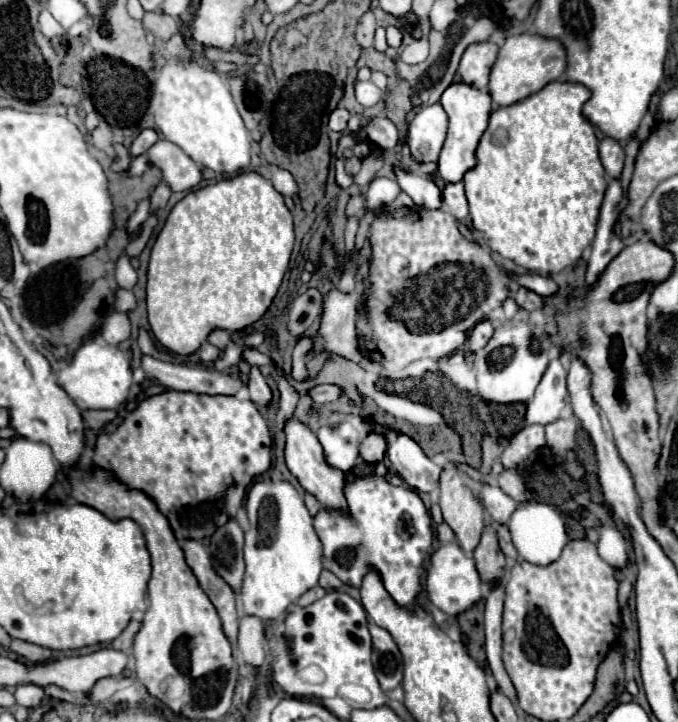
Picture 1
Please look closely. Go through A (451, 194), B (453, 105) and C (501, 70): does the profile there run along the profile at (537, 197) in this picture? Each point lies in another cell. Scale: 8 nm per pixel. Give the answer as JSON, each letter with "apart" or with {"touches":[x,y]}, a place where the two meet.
{"A":{"touches":[466,196]},"B":{"touches":[478,144]},"C":{"touches":[529,95]}}

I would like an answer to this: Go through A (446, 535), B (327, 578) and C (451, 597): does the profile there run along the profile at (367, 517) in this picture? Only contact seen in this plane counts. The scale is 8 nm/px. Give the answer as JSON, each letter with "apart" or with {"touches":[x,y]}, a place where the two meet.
{"A":{"touches":[433,532]},"B":{"touches":[334,574]},"C":{"touches":[422,581]}}

